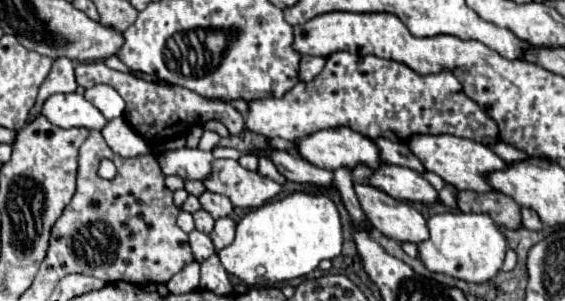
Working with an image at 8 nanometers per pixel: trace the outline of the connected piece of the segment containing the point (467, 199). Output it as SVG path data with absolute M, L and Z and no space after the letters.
M459 191L457 195L459 209L463 213L487 213L499 227L519 229L521 227L521 207L507 195L499 191L475 193L475 191Z

